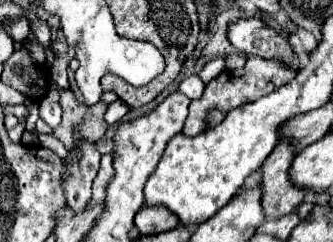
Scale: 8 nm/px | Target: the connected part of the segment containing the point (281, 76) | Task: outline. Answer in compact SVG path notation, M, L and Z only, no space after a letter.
M248 57L244 69L240 73L236 71L222 71L216 79L212 79L206 87L204 87L204 95L196 101L190 103L190 113L188 113L188 119L184 123L184 129L182 133L186 137L194 137L198 133L202 133L206 129L206 119L210 115L212 109L218 109L222 113L234 109L234 107L240 107L244 105L246 101L254 101L254 99L260 99L268 93L272 93L272 89L278 89L280 85L286 85L288 81L292 81L294 77L298 75L298 69L292 69L288 65L284 65L284 61L280 59L262 59L262 57Z

